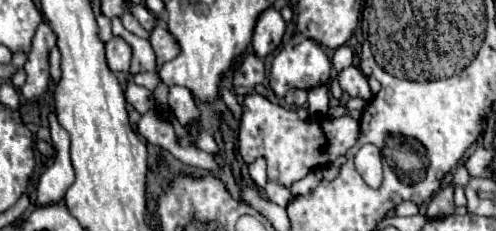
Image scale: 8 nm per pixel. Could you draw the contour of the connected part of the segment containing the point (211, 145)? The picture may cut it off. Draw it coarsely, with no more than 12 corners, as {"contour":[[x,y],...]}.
{"contour":[[200,132],[196,146],[208,154],[218,154],[216,140],[208,132]]}

